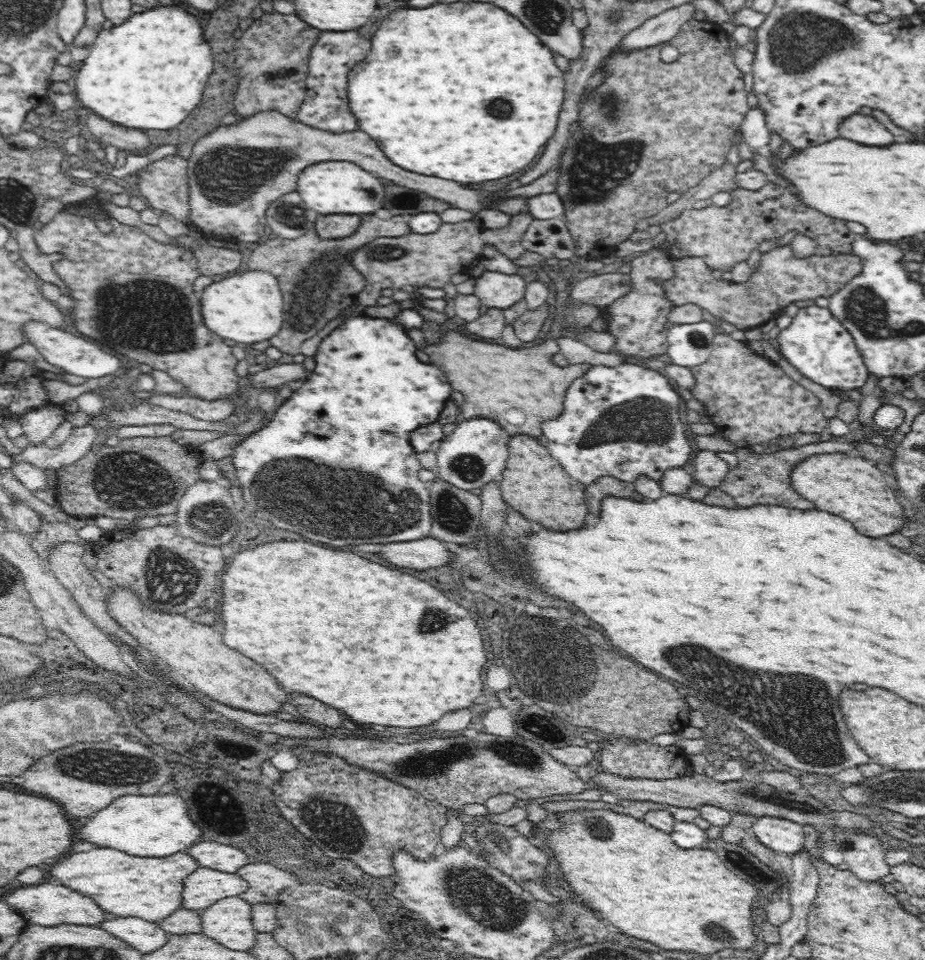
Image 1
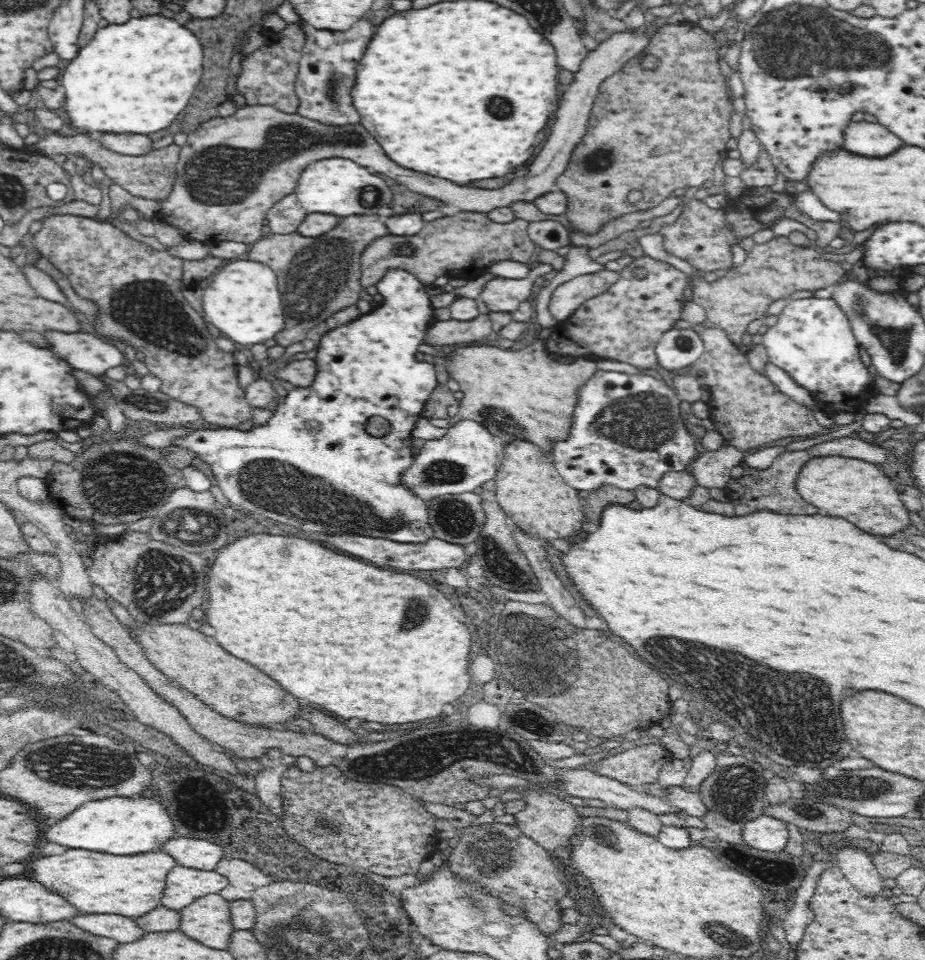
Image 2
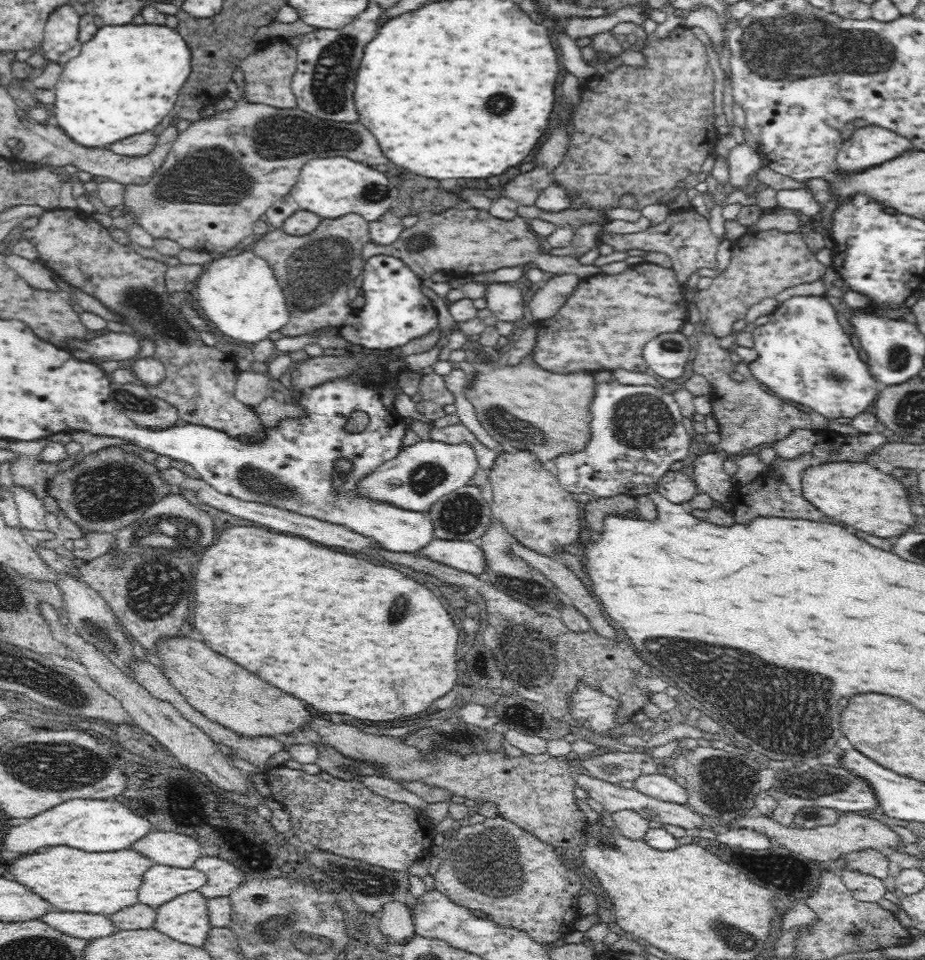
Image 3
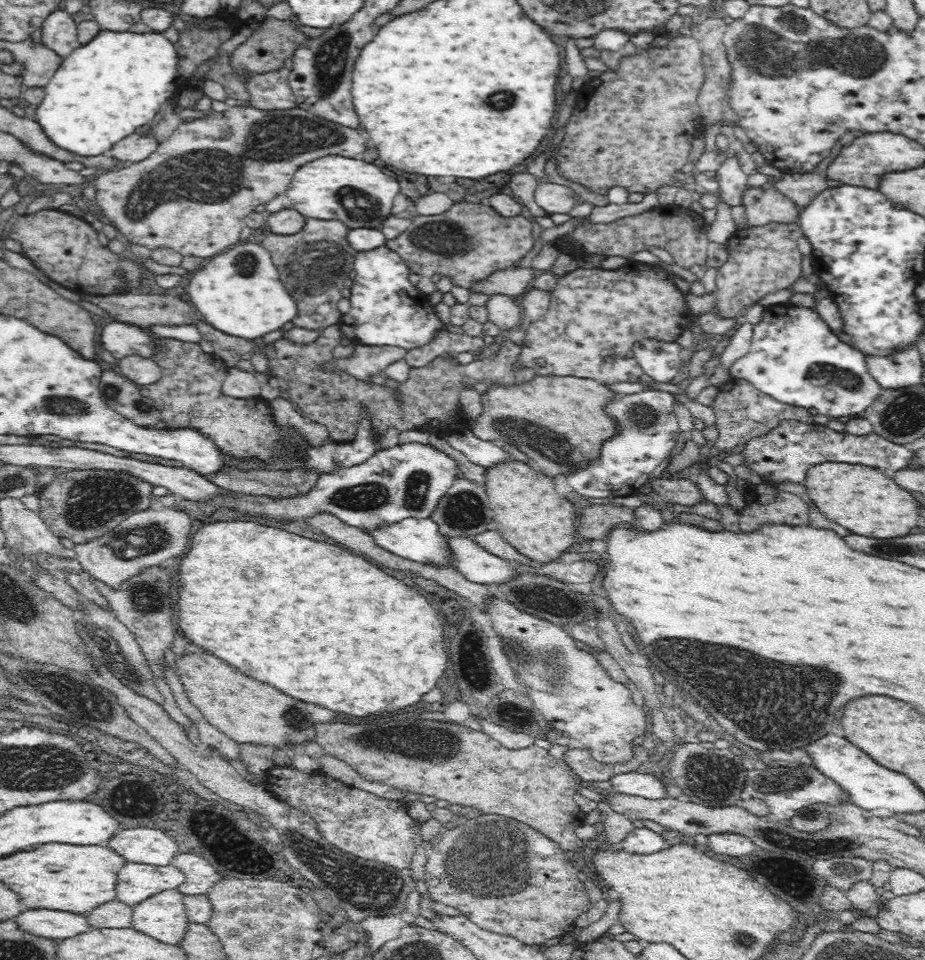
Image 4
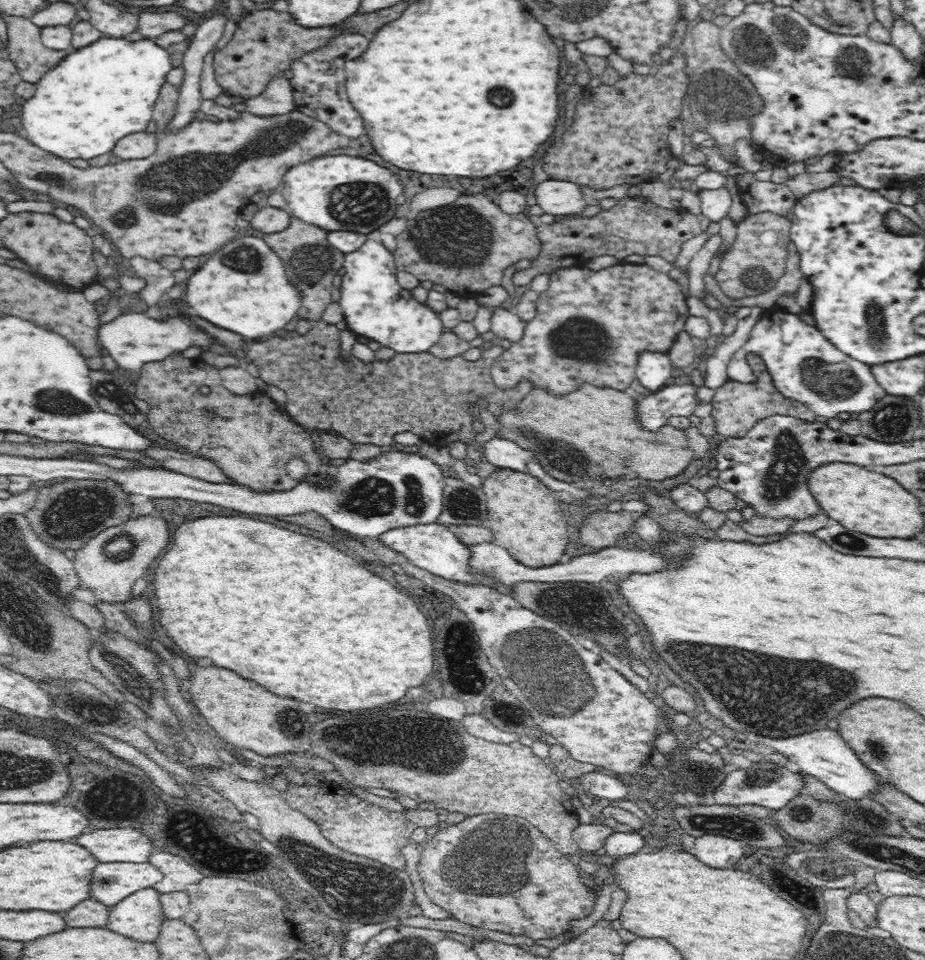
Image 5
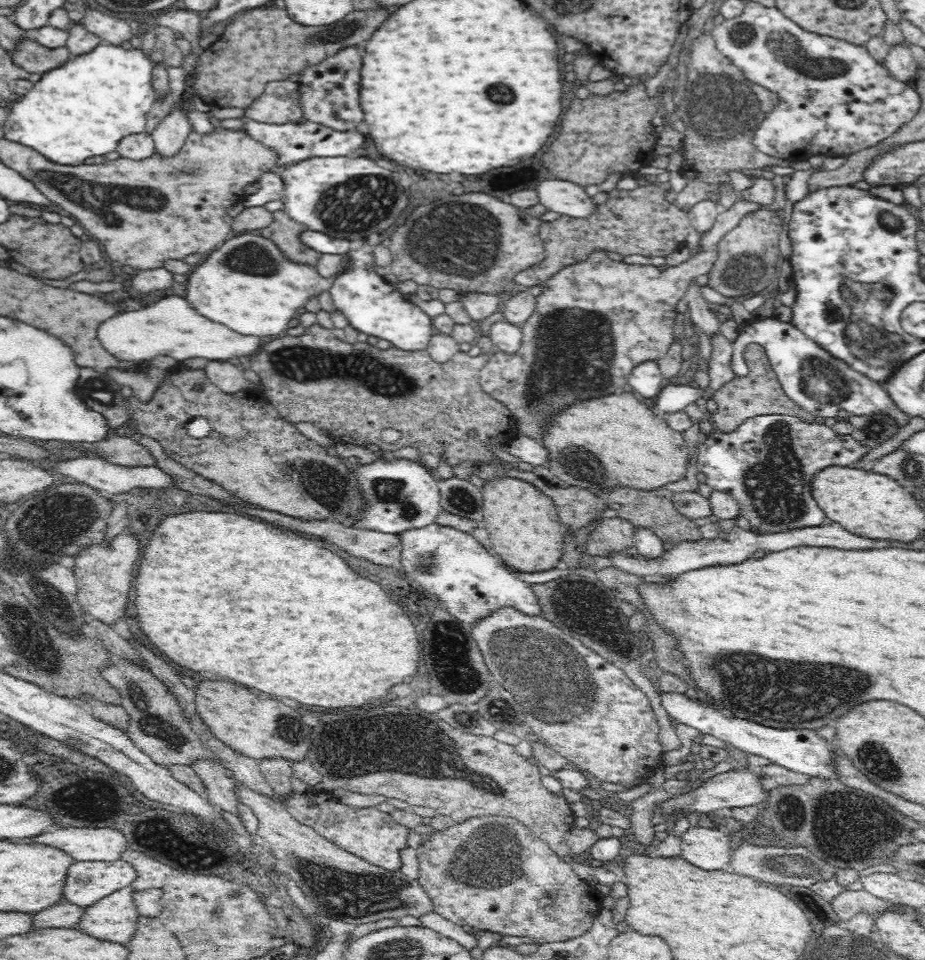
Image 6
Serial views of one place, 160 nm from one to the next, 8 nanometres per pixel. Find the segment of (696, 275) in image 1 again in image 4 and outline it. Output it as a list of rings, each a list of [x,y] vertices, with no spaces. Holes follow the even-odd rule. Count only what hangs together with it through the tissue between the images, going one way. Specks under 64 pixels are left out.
[[[794,222],[749,224],[744,229],[736,230],[727,243],[729,256],[726,262],[715,271],[715,295],[706,294],[704,300],[691,293],[685,295],[693,315],[700,316],[704,310],[715,306],[722,317],[735,318],[739,313],[743,313],[748,305],[757,303],[764,295],[787,288],[801,274],[799,263],[803,247],[798,246],[799,233],[800,228]]]

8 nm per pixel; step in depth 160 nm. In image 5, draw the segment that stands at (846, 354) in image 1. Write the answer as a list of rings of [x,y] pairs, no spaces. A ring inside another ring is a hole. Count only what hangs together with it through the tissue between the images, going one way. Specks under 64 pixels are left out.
[[[768,290],[766,294],[756,295],[756,300],[760,302],[760,306],[764,309],[763,315],[758,323],[752,328],[749,340],[735,351],[735,354],[728,360],[726,364],[726,374],[729,380],[736,382],[749,382],[754,380],[750,366],[746,362],[746,354],[748,352],[756,352],[764,358],[766,366],[770,368],[771,375],[774,378],[774,385],[778,391],[788,398],[792,398],[811,408],[816,416],[826,416],[826,418],[836,418],[840,412],[861,413],[870,410],[879,400],[882,400],[887,393],[878,385],[875,376],[869,366],[846,358],[846,354],[838,351],[834,346],[830,345],[818,333],[818,330],[810,324],[805,324],[796,315],[787,313],[786,310],[780,309],[776,304],[772,306],[772,302],[780,296],[780,290]]]

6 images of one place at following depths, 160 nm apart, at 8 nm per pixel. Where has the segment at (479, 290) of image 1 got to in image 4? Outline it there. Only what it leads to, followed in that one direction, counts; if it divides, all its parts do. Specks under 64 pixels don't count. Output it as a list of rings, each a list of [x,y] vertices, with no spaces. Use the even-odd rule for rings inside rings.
[[[491,295],[485,306],[487,319],[499,330],[509,332],[516,330],[522,324],[522,312],[511,297]]]

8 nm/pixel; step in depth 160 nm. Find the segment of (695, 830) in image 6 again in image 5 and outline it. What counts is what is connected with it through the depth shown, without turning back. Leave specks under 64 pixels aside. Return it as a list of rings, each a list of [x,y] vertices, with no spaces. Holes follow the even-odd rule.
[[[703,835],[694,838],[691,853],[710,868],[732,868],[742,858],[742,843],[721,835]]]

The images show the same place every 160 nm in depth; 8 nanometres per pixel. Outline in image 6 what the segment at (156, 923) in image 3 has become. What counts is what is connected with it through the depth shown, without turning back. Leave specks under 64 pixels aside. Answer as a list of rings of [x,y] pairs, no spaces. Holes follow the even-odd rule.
[[[122,887],[106,896],[100,898],[90,904],[90,906],[84,906],[78,920],[72,924],[72,929],[78,930],[78,932],[90,936],[100,942],[112,942],[116,944],[124,944],[130,938],[132,930],[134,930],[134,920],[139,914],[134,909],[134,903],[132,903],[132,895],[130,892],[132,887]]]

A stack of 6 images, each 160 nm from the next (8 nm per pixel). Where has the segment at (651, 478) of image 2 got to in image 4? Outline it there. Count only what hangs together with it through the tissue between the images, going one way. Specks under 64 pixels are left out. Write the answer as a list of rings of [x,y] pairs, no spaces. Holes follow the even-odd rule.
[[[648,390],[624,395],[609,406],[609,413],[618,419],[620,432],[602,447],[602,456],[586,470],[575,470],[567,475],[568,483],[579,494],[590,498],[626,496],[635,493],[650,473],[663,462],[678,442],[682,431],[675,427],[674,405],[678,400],[670,392]]]

